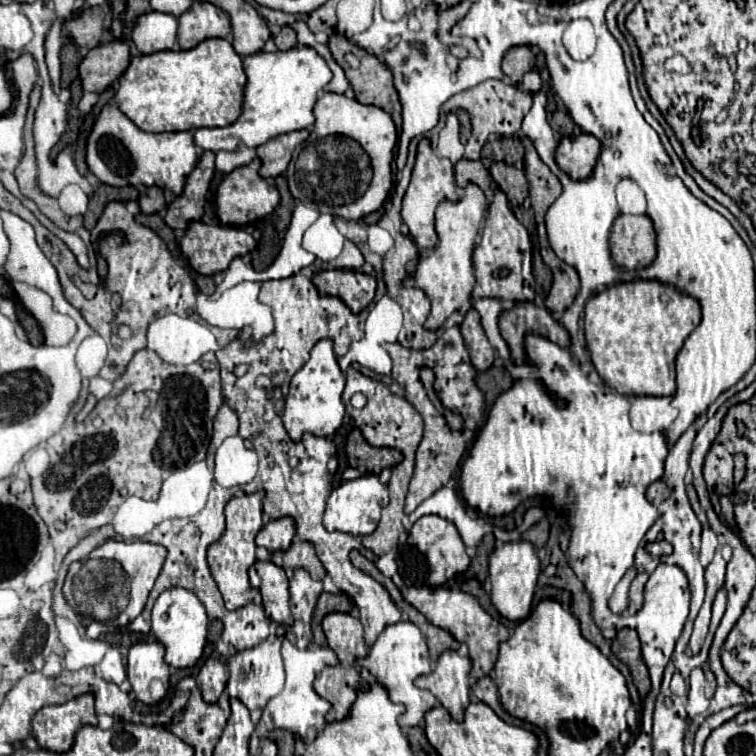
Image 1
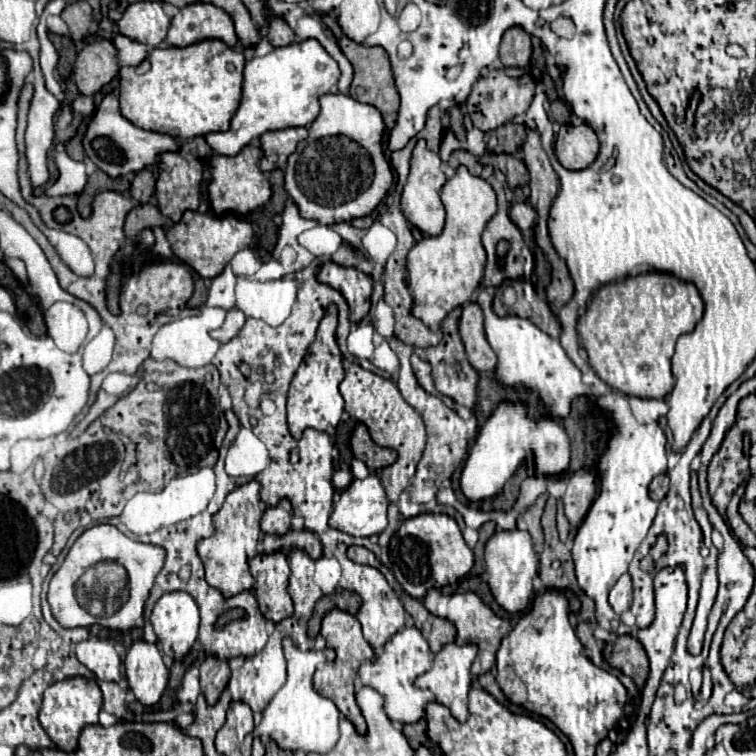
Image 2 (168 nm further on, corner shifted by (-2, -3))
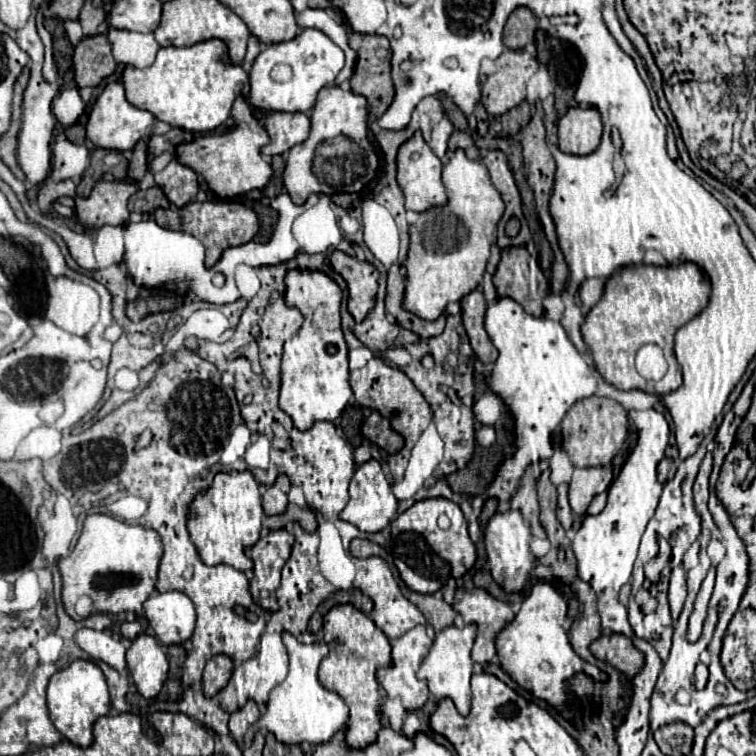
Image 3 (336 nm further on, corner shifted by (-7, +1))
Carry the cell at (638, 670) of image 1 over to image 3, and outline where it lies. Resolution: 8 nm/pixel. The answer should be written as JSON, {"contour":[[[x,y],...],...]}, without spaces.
{"contour":[[[623,634],[601,636],[595,642],[591,642],[589,650],[595,654],[595,658],[611,664],[627,678],[633,678],[645,662],[645,656]]]}

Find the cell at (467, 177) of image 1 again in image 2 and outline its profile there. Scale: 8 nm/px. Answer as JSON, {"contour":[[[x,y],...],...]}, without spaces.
{"contour":[[[456,150],[456,152],[450,156],[448,164],[450,164],[454,170],[458,170],[458,166],[466,166],[466,168],[470,170],[470,174],[474,174],[474,176],[480,176],[480,174],[482,174],[482,164],[478,162],[478,158],[476,158],[474,154],[470,154],[470,152],[466,152],[466,150]]]}

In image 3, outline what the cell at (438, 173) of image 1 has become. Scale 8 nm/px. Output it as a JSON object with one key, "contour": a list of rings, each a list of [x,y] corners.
{"contour":[[[415,132],[407,142],[399,146],[397,152],[397,182],[405,194],[405,208],[423,212],[431,206],[443,206],[447,202],[445,188],[441,182],[441,160],[425,144],[423,136]]]}

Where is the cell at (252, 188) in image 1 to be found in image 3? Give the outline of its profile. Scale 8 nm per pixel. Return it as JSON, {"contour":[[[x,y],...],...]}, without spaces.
{"contour":[[[243,96],[235,98],[231,110],[231,130],[229,132],[209,132],[209,134],[193,134],[191,142],[183,142],[175,148],[175,156],[183,166],[193,168],[197,174],[205,178],[209,188],[217,192],[221,198],[231,198],[237,194],[245,194],[255,188],[265,188],[271,178],[271,166],[263,160],[261,146],[269,142],[269,134],[253,116],[253,108],[247,104]]]}

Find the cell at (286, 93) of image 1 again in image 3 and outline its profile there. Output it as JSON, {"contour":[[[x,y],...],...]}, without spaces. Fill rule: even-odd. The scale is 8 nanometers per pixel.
{"contour":[[[305,28],[301,30],[293,40],[287,42],[279,42],[279,44],[269,44],[253,62],[251,74],[249,74],[249,82],[251,82],[251,94],[249,94],[249,104],[253,108],[259,110],[279,110],[279,112],[309,112],[315,104],[315,98],[319,94],[321,88],[329,86],[335,82],[337,74],[341,72],[345,64],[345,56],[343,50],[339,50],[339,46],[335,46],[331,42],[331,38],[327,38],[327,34],[323,34],[317,28]],[[285,62],[291,64],[293,68],[293,78],[285,84],[277,84],[271,80],[269,72],[275,64]]]}

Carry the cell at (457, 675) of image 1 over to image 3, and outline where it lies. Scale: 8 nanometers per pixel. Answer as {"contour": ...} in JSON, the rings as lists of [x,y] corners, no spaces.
{"contour":[[[465,624],[463,628],[457,626],[447,626],[441,632],[437,632],[433,646],[429,650],[429,654],[425,656],[417,676],[423,680],[427,680],[429,684],[429,692],[435,698],[451,698],[459,710],[459,714],[467,716],[471,709],[471,674],[473,674],[473,662],[471,662],[471,648],[475,642],[475,632],[477,626],[475,624]]]}

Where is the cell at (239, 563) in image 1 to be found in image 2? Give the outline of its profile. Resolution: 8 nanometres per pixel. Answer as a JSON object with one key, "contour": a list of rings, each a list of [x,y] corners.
{"contour":[[[252,480],[226,496],[220,512],[214,516],[214,536],[198,542],[198,554],[206,568],[206,582],[218,588],[224,598],[232,598],[234,594],[254,588],[254,576],[250,574],[248,560],[256,556],[256,544],[260,540],[260,518],[260,484]]]}

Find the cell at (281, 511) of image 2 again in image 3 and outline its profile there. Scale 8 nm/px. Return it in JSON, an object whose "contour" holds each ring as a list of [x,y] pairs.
{"contour":[[[281,474],[273,486],[267,486],[263,492],[263,510],[265,514],[281,514],[287,506],[287,492],[289,492],[289,478]]]}

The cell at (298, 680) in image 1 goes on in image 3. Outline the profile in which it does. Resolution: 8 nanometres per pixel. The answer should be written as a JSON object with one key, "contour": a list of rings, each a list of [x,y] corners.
{"contour":[[[283,632],[283,644],[287,646],[287,652],[289,652],[289,674],[281,684],[277,684],[271,690],[269,702],[267,702],[267,712],[259,718],[259,726],[273,732],[275,738],[283,744],[329,742],[333,738],[333,734],[339,732],[349,718],[349,708],[341,700],[341,696],[323,688],[321,682],[317,680],[319,662],[329,654],[329,648],[325,642],[303,644],[287,632]]]}

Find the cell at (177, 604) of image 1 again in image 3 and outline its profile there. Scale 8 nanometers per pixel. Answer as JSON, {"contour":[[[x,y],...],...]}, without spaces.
{"contour":[[[183,592],[153,594],[143,602],[145,616],[163,644],[183,644],[195,628],[195,606]]]}

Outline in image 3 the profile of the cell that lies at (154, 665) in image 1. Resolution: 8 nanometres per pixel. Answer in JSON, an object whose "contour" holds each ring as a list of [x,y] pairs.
{"contour":[[[139,634],[127,650],[127,668],[145,698],[155,698],[167,678],[167,656],[151,634]]]}

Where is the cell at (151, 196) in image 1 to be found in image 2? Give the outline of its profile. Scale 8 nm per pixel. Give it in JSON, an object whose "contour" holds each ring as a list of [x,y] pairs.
{"contour":[[[142,170],[134,176],[134,182],[132,182],[132,188],[130,188],[130,194],[134,200],[138,200],[140,204],[148,204],[150,198],[154,196],[154,182],[156,182],[156,176],[152,170]]]}

